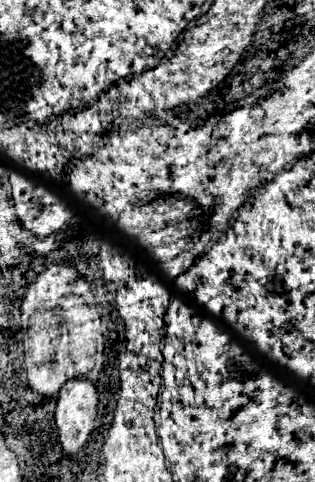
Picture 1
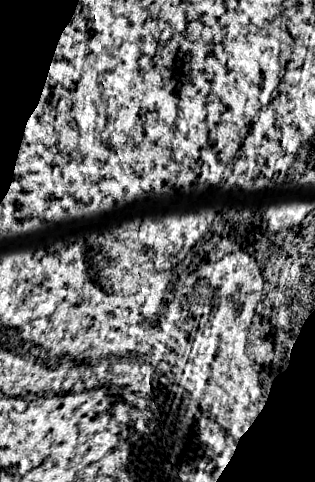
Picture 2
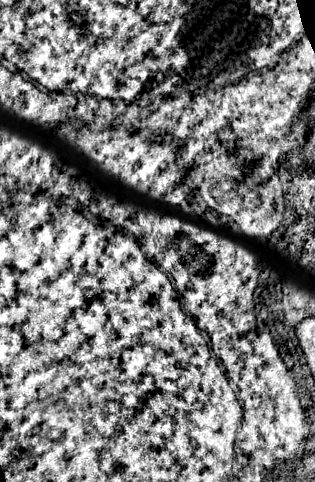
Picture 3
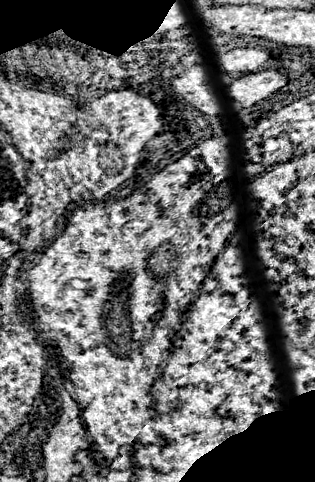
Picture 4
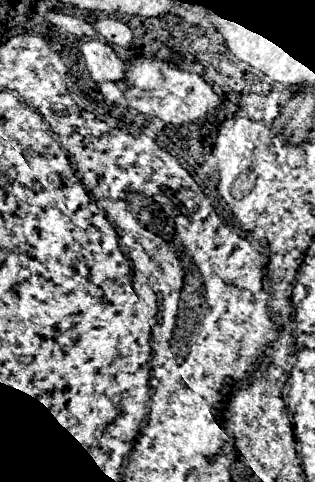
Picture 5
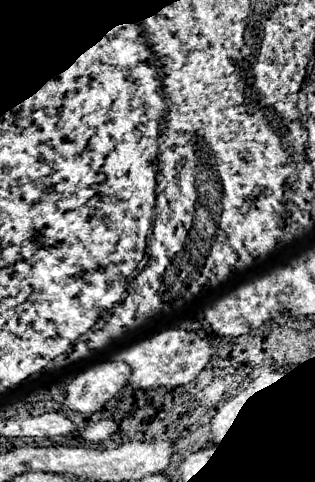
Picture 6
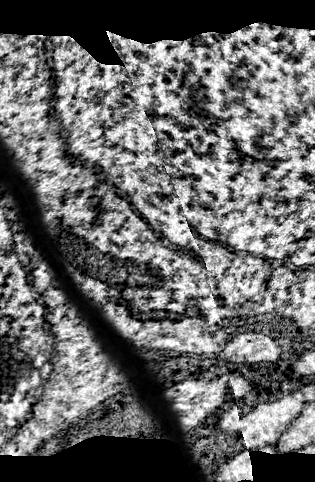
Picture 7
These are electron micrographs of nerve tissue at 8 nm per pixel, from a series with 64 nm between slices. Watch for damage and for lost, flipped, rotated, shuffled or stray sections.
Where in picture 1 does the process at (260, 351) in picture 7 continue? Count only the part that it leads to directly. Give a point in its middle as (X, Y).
(77, 403)

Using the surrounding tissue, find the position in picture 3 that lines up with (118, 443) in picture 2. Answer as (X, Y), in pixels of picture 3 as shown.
(167, 36)

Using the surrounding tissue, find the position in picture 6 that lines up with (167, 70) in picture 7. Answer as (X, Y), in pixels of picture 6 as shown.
(51, 136)

